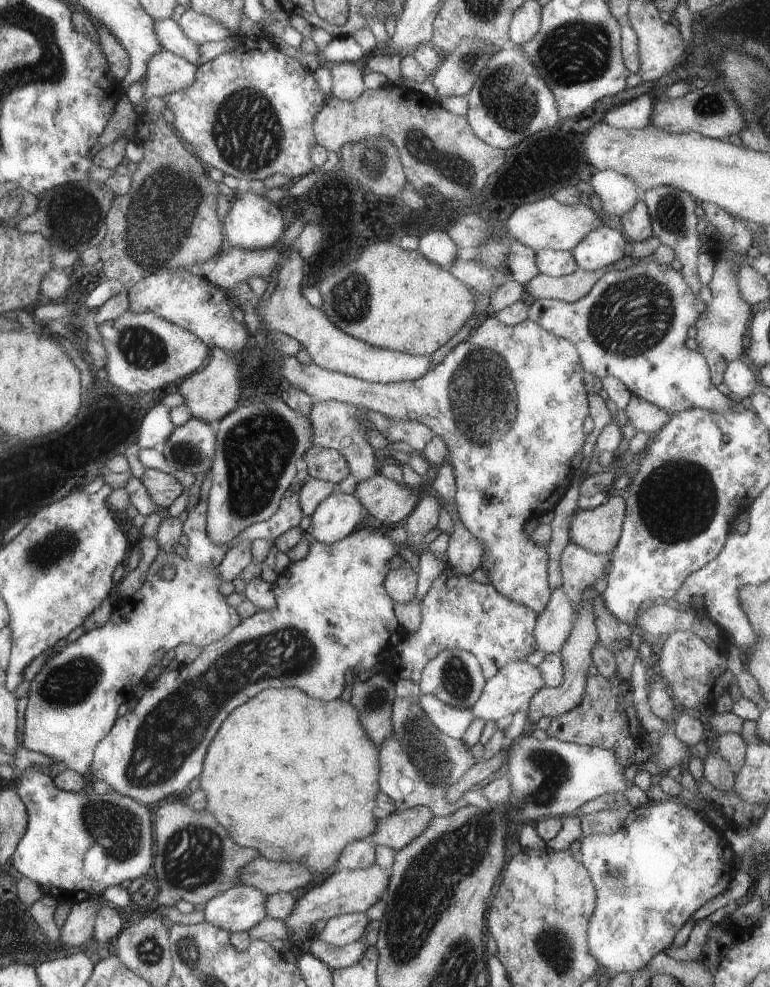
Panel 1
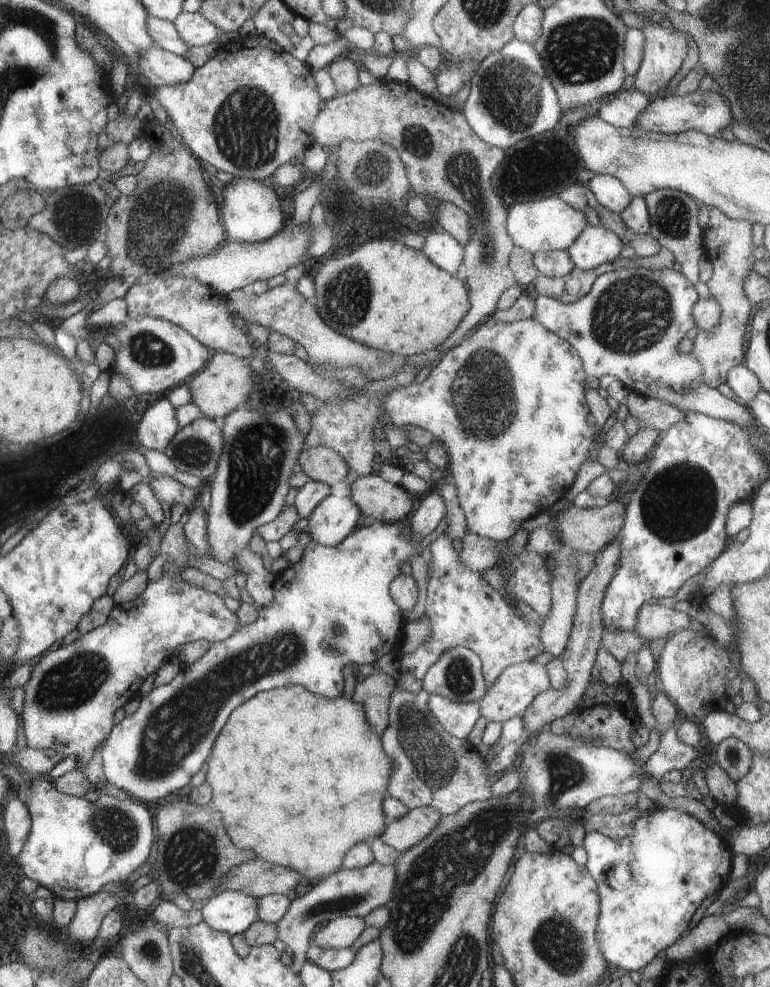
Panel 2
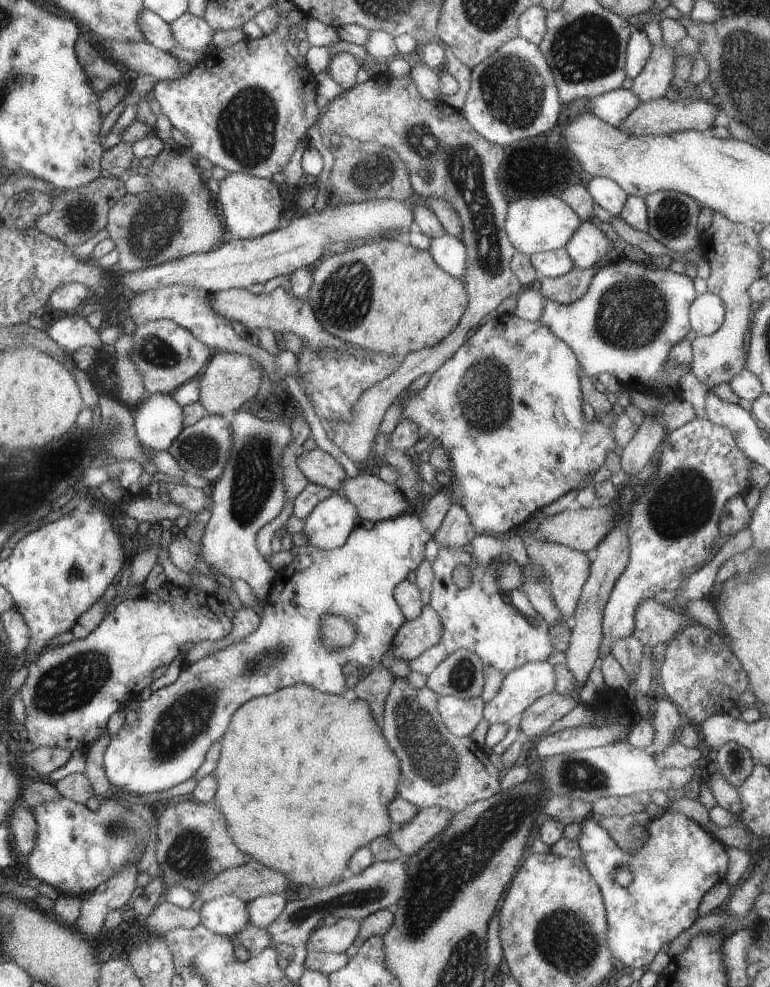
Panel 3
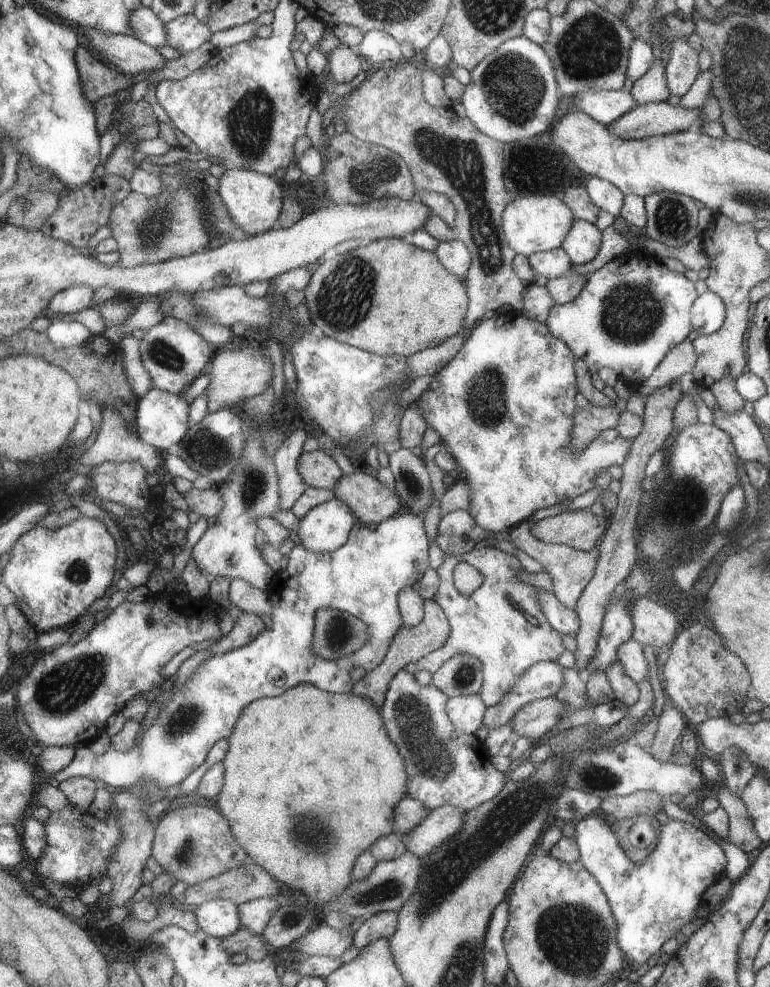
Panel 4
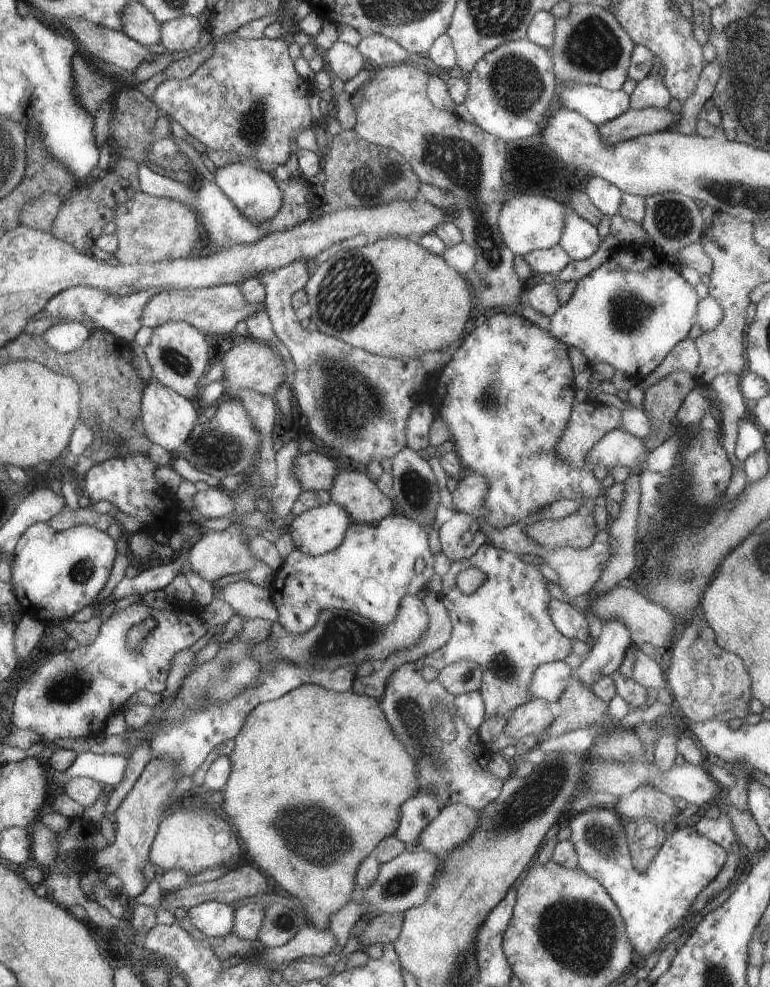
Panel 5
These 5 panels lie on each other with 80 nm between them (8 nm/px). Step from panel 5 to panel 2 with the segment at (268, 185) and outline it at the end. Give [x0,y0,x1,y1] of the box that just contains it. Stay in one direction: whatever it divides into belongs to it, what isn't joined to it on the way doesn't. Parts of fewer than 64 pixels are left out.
[222,178,284,242]

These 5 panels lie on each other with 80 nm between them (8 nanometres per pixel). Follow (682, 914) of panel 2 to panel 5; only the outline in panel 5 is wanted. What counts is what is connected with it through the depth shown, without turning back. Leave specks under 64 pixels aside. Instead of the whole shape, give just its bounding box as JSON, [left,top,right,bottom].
[568,807,727,960]

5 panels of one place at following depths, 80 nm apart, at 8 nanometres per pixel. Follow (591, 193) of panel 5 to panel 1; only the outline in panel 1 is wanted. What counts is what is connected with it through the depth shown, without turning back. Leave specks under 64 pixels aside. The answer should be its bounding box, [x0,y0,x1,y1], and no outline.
[590,170,642,219]

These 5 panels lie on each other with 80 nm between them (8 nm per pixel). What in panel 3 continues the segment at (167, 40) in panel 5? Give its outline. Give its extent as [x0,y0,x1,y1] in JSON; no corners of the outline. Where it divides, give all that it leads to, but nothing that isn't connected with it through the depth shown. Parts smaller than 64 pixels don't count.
[170,11,215,51]

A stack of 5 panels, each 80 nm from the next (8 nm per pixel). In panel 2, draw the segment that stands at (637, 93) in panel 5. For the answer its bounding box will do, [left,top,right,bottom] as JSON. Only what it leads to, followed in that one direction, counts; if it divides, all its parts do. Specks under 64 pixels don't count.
[633,23,688,96]

